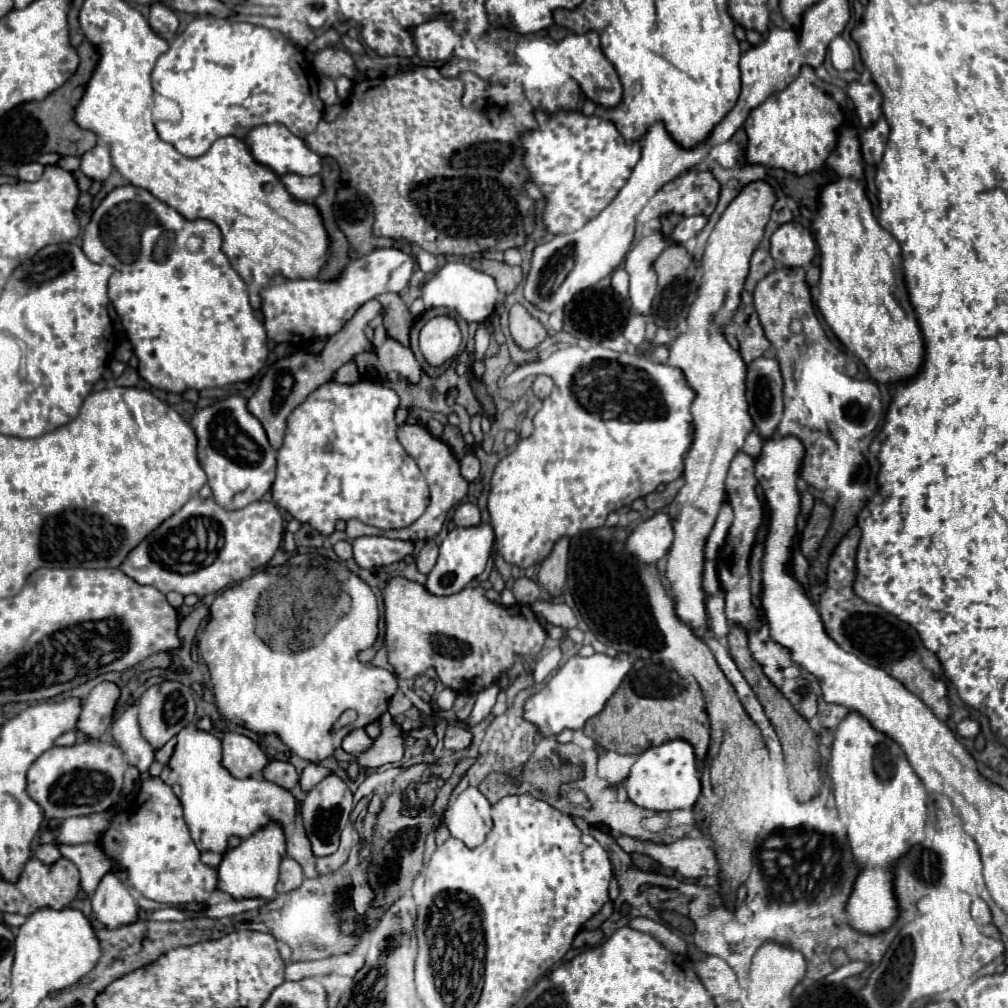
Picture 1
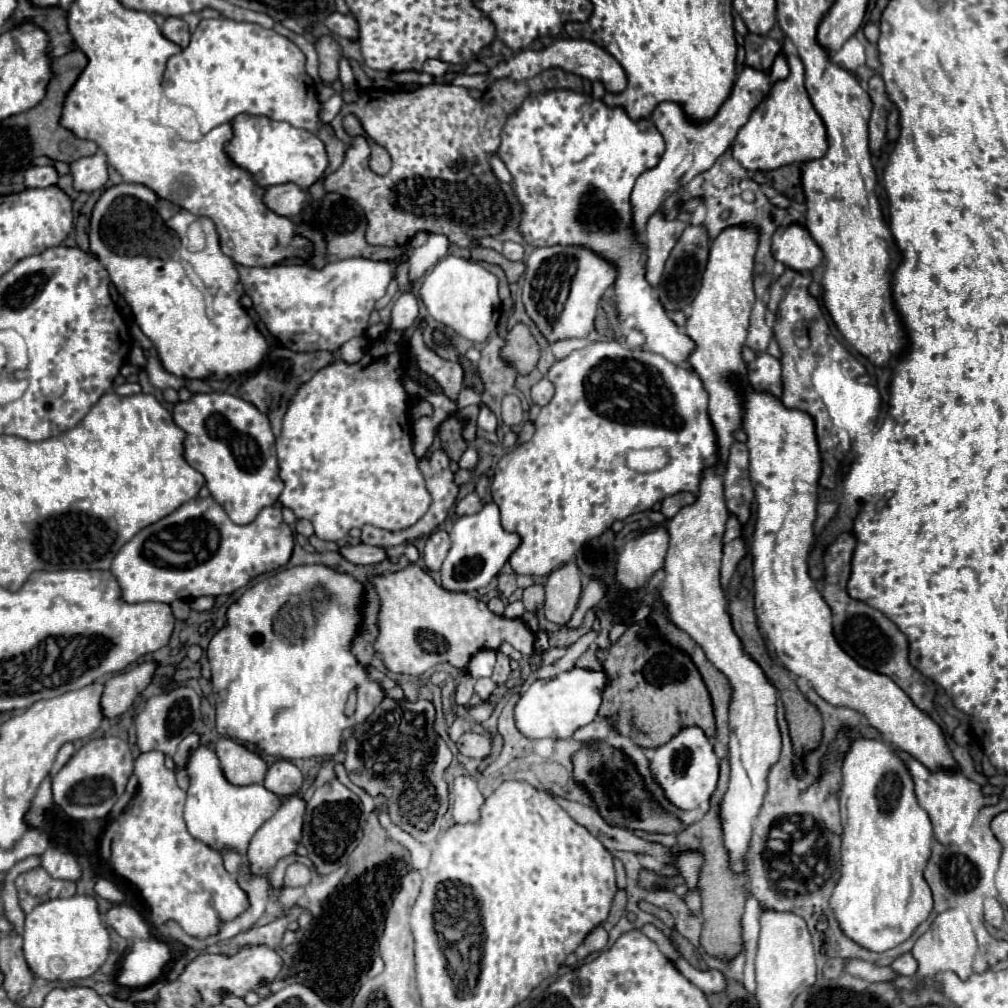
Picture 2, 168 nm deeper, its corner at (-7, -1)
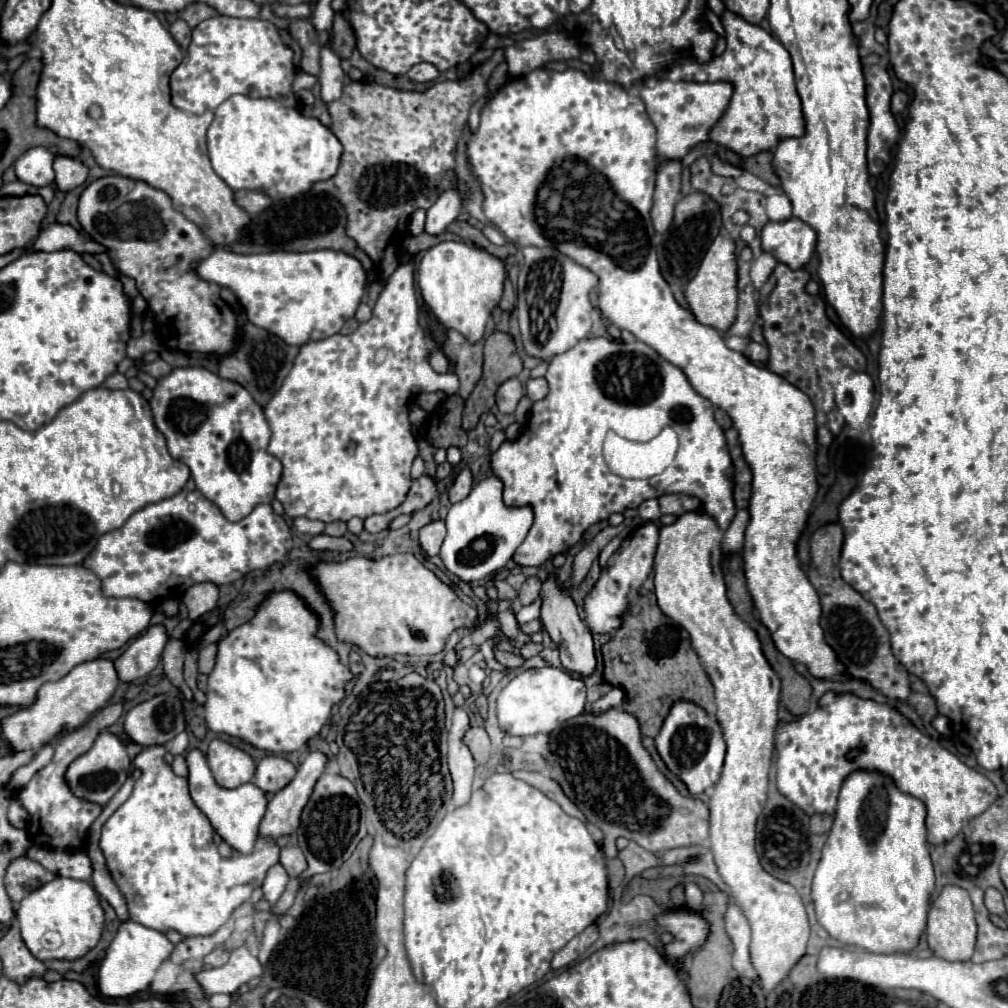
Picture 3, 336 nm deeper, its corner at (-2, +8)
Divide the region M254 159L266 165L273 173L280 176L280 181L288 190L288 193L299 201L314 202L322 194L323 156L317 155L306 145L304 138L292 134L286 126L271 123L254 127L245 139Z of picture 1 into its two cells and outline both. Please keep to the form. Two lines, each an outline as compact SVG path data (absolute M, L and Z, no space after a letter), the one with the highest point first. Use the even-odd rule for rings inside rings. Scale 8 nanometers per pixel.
M271 123L254 127L245 139L254 159L266 165L276 175L294 173L302 176L321 174L323 168L323 156L317 155L306 145L304 138L292 134L286 126Z
M290 173L281 175L280 181L288 193L299 201L314 202L324 189L321 174L302 176Z

